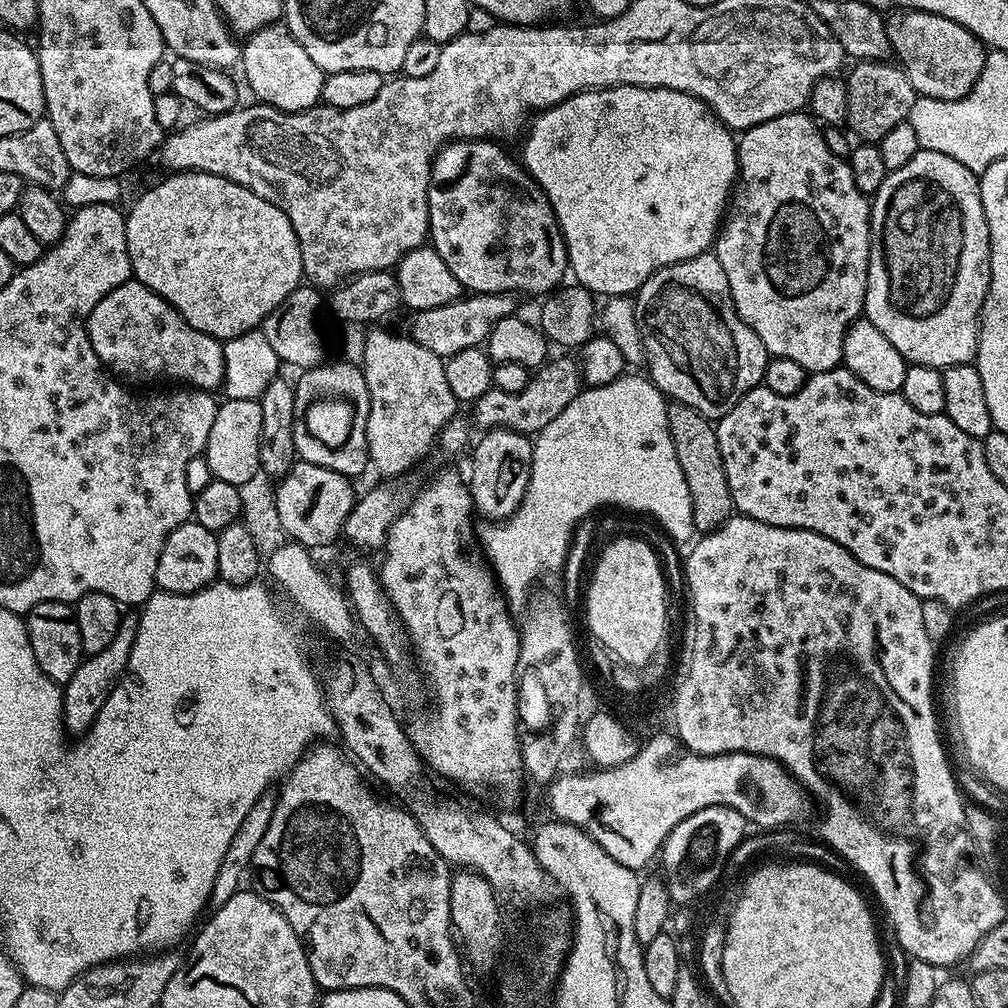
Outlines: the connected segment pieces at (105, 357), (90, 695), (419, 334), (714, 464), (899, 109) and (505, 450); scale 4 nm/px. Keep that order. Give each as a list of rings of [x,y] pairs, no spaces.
[[[133,278],[122,286],[110,290],[90,310],[88,315],[88,341],[101,364],[121,381],[148,380],[151,376],[165,376],[168,380],[177,380],[177,385],[188,388],[216,390],[224,382],[224,348],[221,341],[208,336],[202,330],[194,330],[190,322],[170,302],[150,291],[145,284]]]
[[[125,615],[118,626],[118,634],[114,634],[110,646],[106,646],[106,650],[98,650],[98,654],[85,656],[78,670],[74,670],[74,678],[70,678],[70,682],[63,685],[64,727],[71,735],[73,732],[73,737],[79,738],[90,730],[90,726],[98,718],[98,710],[106,706],[106,698],[110,698],[114,686],[127,672],[130,650],[134,650],[136,622],[135,615]]]
[[[477,292],[461,295],[459,300],[446,306],[438,306],[434,310],[415,313],[411,318],[412,325],[406,329],[407,335],[418,346],[424,346],[441,358],[453,356],[458,350],[483,345],[488,339],[490,330],[502,322],[502,318],[513,315],[517,311],[517,297],[510,292]]]
[[[671,401],[667,408],[667,428],[674,442],[675,457],[682,468],[683,478],[690,489],[691,508],[694,510],[694,530],[707,534],[724,524],[734,512],[729,482],[722,467],[721,451],[718,450],[716,427],[708,417],[698,414],[685,403]]]
[[[857,61],[849,76],[847,86],[847,129],[861,143],[879,143],[887,131],[905,123],[917,92],[902,67],[889,61]]]
[[[490,428],[483,433],[480,441],[473,443],[472,480],[467,481],[475,509],[484,514],[484,520],[499,522],[516,513],[528,485],[528,466],[532,463],[533,441],[521,432],[505,428]]]

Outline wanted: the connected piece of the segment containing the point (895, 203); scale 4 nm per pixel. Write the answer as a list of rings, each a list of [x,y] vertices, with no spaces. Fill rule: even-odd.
[[[916,152],[906,166],[889,172],[886,182],[870,200],[870,215],[872,217],[872,233],[870,234],[870,254],[868,255],[868,281],[866,282],[866,298],[864,299],[863,315],[882,335],[894,345],[894,350],[902,354],[908,364],[921,364],[941,370],[959,364],[971,364],[976,358],[976,334],[980,311],[990,286],[990,234],[986,214],[982,210],[980,197],[980,181],[977,173],[966,170],[962,162],[954,162],[954,158],[946,158],[946,154],[937,152]]]

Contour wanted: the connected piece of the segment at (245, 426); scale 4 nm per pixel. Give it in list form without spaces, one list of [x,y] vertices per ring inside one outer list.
[[[225,399],[216,409],[214,426],[210,426],[210,438],[206,438],[202,453],[212,471],[212,479],[239,486],[259,472],[258,442],[261,436],[262,406],[259,400]]]

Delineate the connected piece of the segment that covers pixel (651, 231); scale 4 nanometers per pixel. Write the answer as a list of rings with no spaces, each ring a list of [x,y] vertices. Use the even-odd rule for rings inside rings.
[[[629,84],[617,88],[593,88],[578,92],[570,99],[558,102],[552,108],[545,108],[543,112],[535,113],[531,117],[530,127],[523,140],[524,171],[532,175],[533,180],[544,192],[544,197],[552,204],[556,221],[559,222],[564,235],[564,245],[568,251],[568,266],[571,275],[576,275],[575,283],[579,287],[589,288],[600,298],[632,296],[639,293],[640,287],[660,268],[664,268],[667,264],[680,264],[684,260],[700,256],[713,247],[736,182],[738,140],[712,113],[711,108],[698,98],[669,88],[643,88]]]

